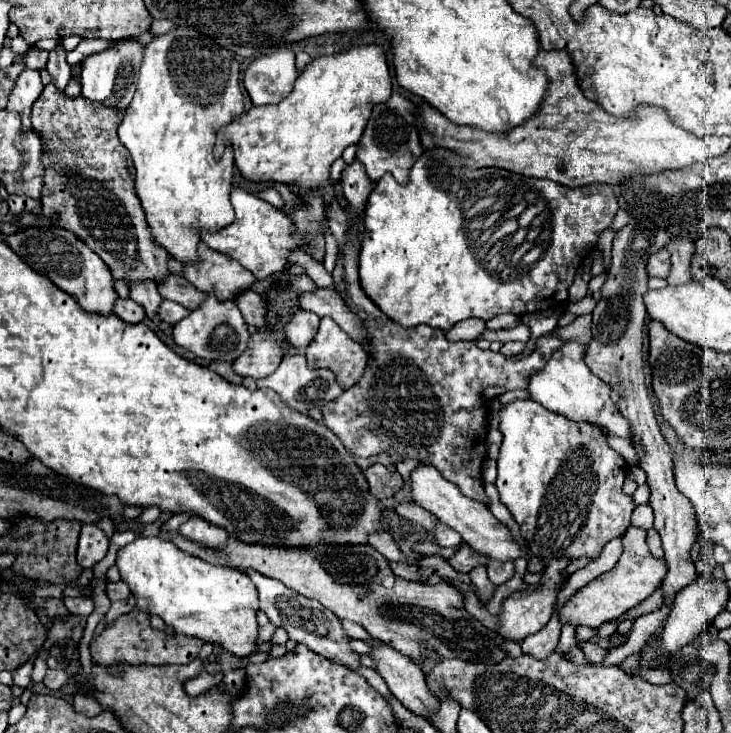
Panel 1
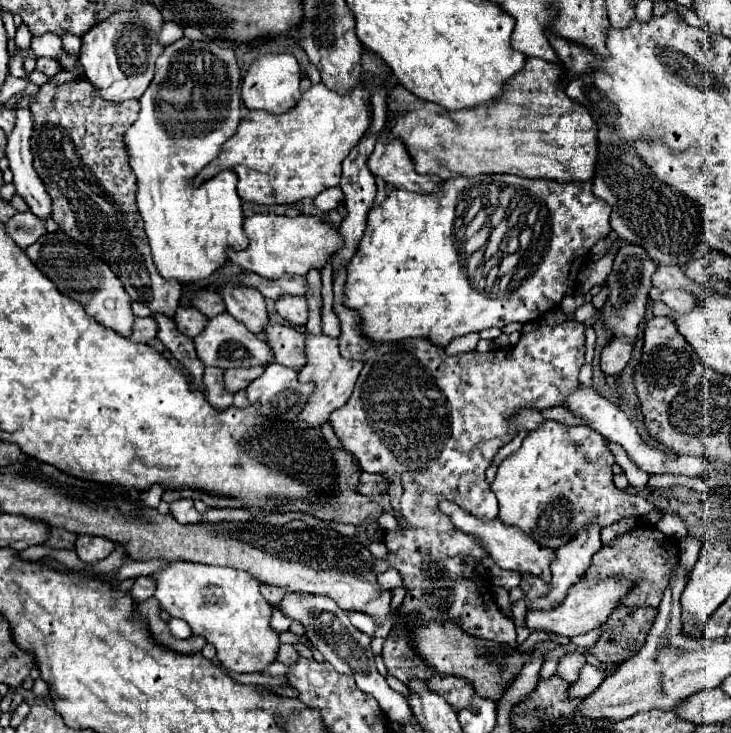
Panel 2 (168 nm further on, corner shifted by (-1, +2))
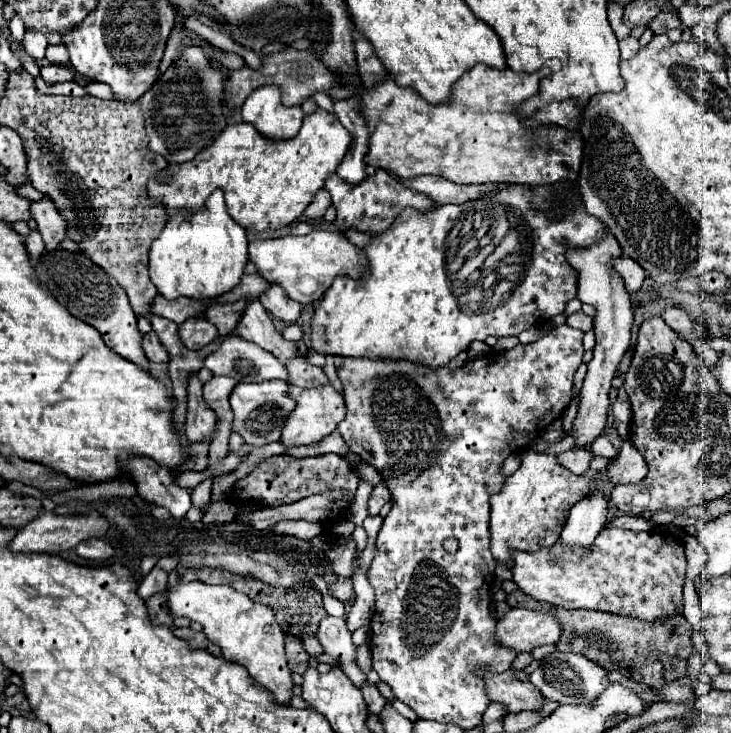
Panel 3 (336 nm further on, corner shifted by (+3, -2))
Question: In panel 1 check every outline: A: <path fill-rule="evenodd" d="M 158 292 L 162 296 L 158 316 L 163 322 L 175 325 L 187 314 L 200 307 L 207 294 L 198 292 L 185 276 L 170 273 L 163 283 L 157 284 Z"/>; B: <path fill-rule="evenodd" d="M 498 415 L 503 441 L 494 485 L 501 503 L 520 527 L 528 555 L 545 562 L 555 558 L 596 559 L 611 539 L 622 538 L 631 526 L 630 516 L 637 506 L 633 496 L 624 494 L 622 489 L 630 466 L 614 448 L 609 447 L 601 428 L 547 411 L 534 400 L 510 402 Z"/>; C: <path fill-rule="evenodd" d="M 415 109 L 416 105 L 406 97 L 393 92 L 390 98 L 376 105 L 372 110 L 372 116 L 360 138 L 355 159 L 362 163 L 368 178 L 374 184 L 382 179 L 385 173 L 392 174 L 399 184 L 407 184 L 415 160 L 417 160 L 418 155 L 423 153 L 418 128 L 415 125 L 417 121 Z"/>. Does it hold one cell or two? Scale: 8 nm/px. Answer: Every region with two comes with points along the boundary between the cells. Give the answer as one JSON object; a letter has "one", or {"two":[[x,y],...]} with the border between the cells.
{"A":{"two":[[162,300],[173,300],[185,306],[190,312]]},"B":"one","C":"one"}

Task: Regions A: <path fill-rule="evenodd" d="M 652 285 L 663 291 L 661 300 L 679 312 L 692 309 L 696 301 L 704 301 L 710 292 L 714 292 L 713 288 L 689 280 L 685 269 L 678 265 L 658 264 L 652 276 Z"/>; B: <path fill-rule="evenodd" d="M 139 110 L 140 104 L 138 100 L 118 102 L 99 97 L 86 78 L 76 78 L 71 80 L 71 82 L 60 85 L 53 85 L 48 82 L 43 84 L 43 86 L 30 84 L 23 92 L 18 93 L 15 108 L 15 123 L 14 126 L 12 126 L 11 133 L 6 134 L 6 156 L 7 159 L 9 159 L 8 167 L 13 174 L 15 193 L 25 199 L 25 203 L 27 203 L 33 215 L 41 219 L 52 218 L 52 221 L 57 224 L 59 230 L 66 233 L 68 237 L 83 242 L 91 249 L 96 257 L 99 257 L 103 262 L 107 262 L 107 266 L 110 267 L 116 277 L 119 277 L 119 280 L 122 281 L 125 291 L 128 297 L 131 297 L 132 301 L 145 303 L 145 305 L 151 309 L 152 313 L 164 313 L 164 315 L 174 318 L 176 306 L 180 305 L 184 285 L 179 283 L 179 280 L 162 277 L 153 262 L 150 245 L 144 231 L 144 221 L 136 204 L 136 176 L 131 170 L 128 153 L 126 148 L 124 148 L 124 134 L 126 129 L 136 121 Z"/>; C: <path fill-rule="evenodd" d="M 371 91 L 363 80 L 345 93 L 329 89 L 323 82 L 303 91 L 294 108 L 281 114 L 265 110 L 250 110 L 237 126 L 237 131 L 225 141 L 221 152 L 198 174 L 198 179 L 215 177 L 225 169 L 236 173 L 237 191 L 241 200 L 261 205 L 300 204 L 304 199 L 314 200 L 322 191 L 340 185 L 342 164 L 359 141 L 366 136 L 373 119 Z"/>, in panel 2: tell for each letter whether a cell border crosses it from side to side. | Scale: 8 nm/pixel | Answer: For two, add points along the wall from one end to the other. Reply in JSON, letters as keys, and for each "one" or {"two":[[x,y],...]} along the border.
{"A":{"two":[[663,291],[667,288],[677,287],[689,289],[698,300]]},"B":{"two":[[40,86],[29,104],[33,125],[29,141],[34,170],[51,199],[50,217]]},"C":"one"}

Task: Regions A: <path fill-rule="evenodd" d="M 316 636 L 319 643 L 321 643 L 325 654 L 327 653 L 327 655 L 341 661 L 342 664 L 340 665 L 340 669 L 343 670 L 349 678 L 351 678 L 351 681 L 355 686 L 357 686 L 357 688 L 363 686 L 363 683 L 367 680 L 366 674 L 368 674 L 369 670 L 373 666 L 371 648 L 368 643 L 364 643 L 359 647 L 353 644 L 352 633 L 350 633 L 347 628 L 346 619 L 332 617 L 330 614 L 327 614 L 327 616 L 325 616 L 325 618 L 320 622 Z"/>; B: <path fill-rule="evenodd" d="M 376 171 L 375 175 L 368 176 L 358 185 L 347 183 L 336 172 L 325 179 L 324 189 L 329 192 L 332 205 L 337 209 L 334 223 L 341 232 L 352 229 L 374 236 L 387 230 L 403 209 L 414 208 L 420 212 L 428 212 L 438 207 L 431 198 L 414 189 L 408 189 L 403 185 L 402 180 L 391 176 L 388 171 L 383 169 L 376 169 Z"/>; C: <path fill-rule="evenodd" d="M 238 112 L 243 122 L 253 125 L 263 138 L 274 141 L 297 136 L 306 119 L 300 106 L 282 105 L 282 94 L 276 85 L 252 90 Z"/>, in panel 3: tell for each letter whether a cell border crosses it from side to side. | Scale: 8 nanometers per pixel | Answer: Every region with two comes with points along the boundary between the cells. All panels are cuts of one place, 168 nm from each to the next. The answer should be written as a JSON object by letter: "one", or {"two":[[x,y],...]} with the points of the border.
{"A":{"two":[[357,647],[354,659],[356,665],[365,675]]},"B":"one","C":"one"}

